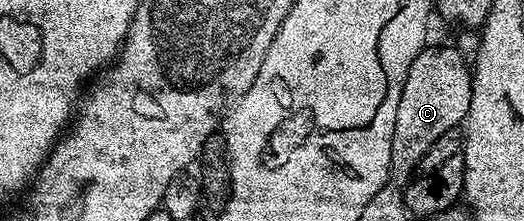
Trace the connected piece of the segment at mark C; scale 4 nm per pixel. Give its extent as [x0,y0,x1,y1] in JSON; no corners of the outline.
[383,45,472,199]

